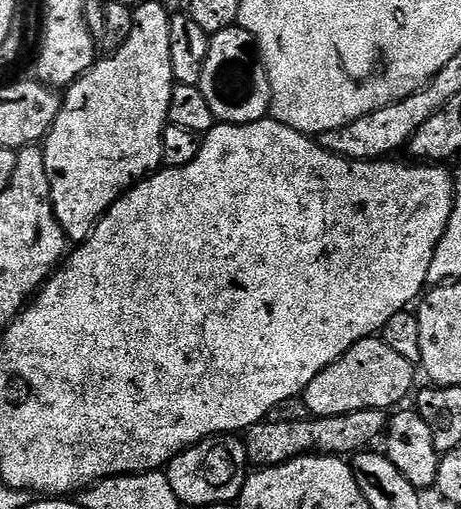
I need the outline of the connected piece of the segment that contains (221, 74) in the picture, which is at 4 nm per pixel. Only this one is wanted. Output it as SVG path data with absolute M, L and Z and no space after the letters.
M237 25L210 36L200 84L218 123L255 123L272 111L272 88L252 33Z

